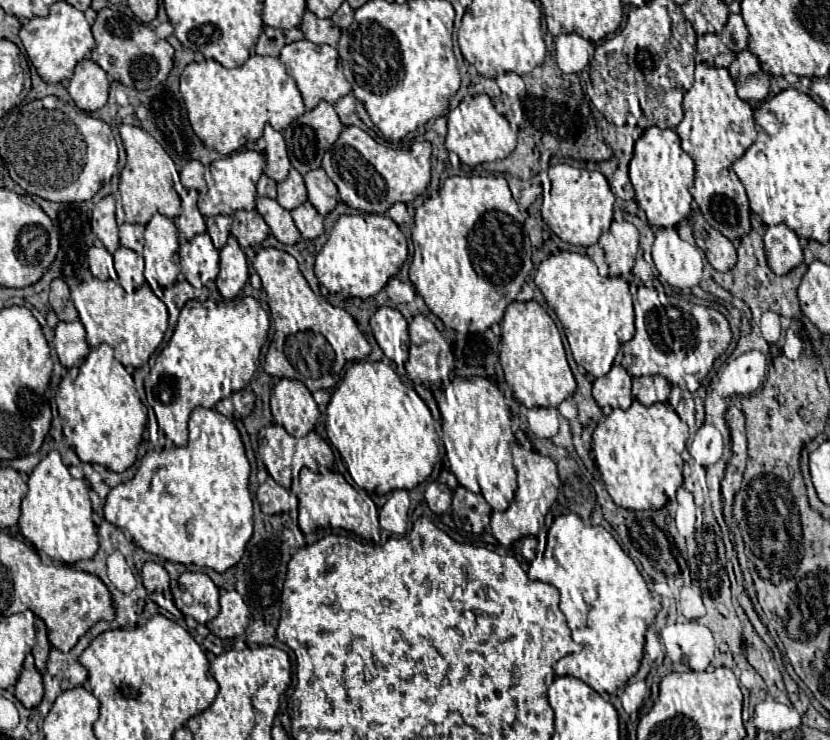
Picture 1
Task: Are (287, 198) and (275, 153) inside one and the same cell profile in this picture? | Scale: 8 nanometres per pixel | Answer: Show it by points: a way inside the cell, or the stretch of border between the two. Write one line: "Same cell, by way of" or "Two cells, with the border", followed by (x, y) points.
Two cells, with the border (277, 183), (283, 182), (288, 177), (291, 167)

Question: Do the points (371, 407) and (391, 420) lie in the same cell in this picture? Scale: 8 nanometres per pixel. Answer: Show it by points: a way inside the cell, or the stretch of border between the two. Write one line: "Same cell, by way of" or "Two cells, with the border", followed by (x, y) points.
Same cell, by way of (381, 412)

